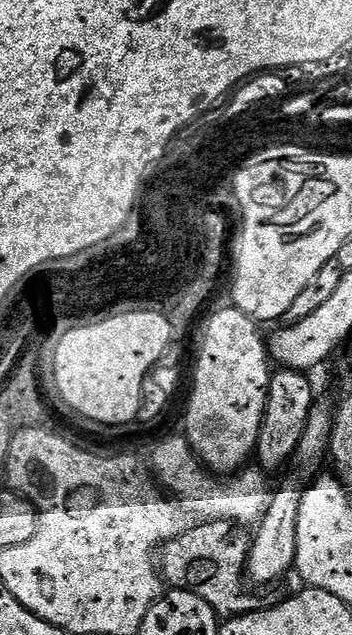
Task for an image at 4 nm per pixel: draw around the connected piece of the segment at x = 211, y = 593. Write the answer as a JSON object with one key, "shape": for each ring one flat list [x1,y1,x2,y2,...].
{"shape":[[213,520,199,522,188,527,186,532,175,536,168,544,163,545,157,556,157,567,166,583,172,589,180,588,189,594,197,594,197,598,205,598,209,606,213,606,215,615,220,618,243,616,245,613,257,612,263,606,262,601,243,592,247,557,252,546,252,533,244,525,233,526,230,520]]}

